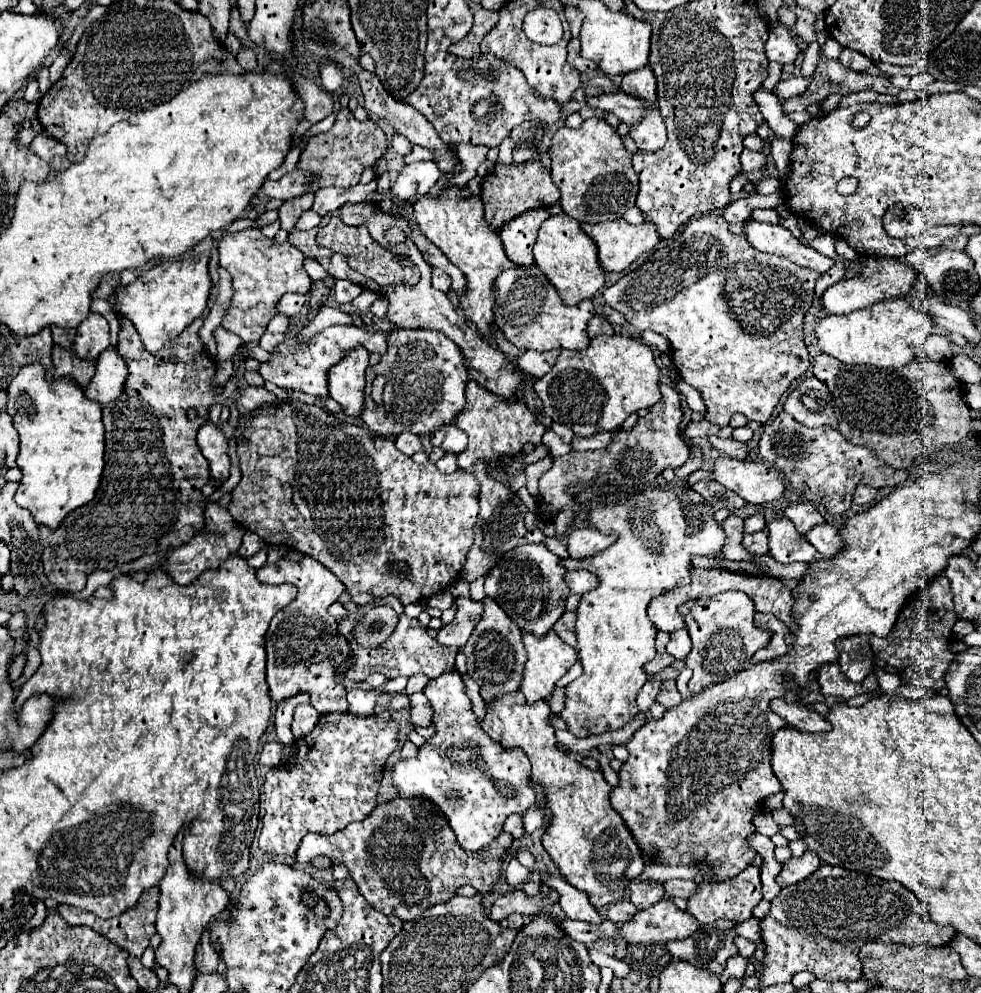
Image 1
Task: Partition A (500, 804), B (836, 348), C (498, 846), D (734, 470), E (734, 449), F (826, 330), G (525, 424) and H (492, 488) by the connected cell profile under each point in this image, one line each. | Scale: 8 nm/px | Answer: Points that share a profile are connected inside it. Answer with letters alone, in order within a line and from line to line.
A
B F
C
D
E
G
H

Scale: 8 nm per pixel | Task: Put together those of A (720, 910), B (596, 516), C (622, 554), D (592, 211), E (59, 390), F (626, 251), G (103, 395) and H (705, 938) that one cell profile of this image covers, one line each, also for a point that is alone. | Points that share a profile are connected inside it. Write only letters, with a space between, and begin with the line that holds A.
A
B C
D
E
F
G
H

